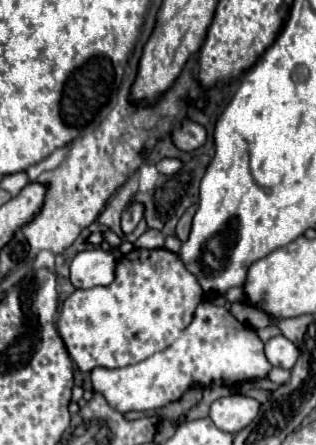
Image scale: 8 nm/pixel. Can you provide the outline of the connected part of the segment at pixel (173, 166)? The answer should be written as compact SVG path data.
M163 158L163 160L159 160L155 166L157 166L157 170L159 170L161 174L171 176L171 174L175 174L175 172L181 168L181 162L179 162L179 160L171 160L171 158Z

